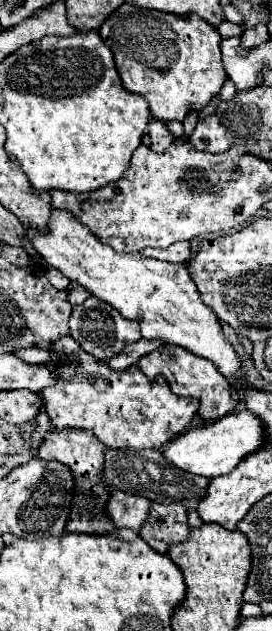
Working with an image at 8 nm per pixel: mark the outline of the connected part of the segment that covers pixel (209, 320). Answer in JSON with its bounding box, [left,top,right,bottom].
[27,211,241,381]

